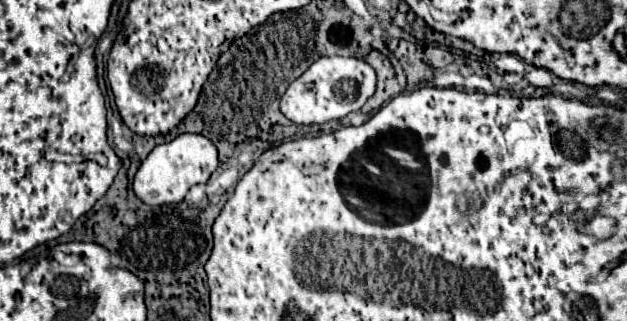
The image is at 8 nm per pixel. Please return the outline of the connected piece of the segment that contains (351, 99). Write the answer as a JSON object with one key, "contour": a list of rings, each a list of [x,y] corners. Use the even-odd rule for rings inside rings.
{"contour":[[[321,57],[299,79],[295,79],[281,97],[281,113],[299,125],[327,123],[359,111],[375,93],[375,71],[363,59]]]}

